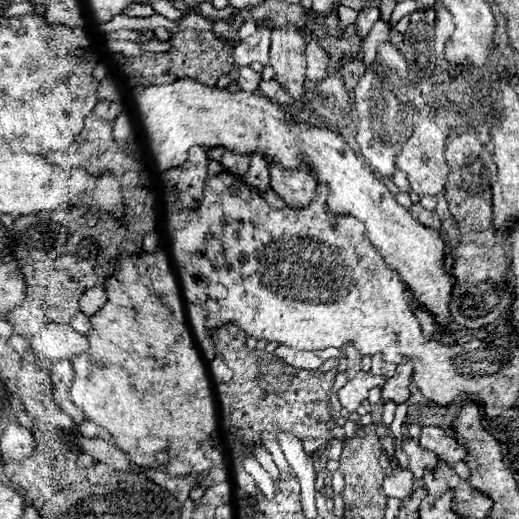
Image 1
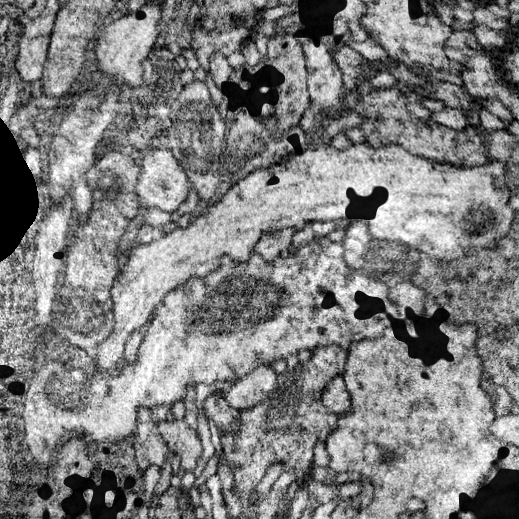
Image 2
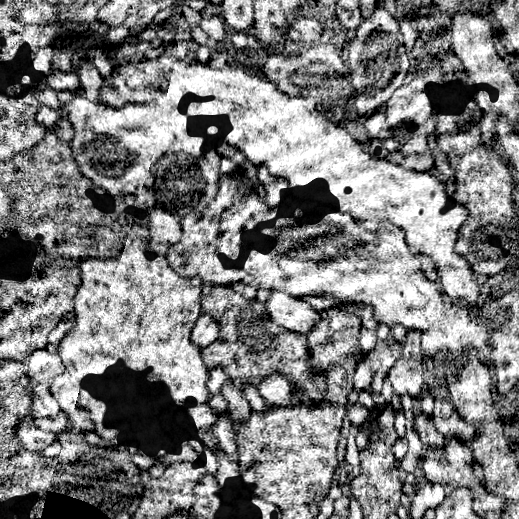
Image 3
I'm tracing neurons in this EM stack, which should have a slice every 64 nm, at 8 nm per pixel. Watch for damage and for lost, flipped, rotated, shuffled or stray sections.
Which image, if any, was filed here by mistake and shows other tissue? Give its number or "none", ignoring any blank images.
none

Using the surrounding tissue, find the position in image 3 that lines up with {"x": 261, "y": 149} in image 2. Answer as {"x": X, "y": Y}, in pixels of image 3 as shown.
{"x": 303, "y": 79}

